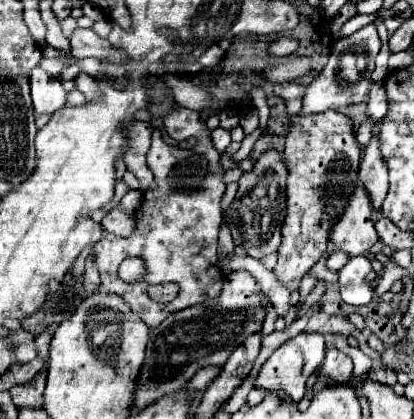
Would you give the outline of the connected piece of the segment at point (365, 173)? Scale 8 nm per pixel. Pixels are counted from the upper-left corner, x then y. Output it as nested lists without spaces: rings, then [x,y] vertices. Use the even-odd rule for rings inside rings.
[[[372,136],[370,144],[364,148],[360,164],[360,180],[372,198],[372,206],[380,212],[384,196],[388,192],[388,166],[380,152],[380,136]]]

